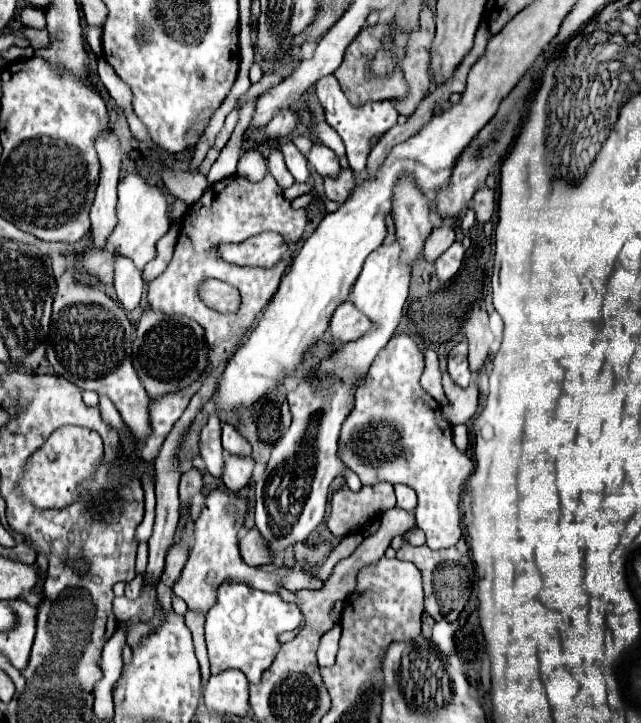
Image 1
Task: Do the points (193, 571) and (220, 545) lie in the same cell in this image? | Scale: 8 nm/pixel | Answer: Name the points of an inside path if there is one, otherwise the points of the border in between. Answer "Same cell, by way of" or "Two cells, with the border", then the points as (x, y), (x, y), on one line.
Same cell, by way of (202, 554)

